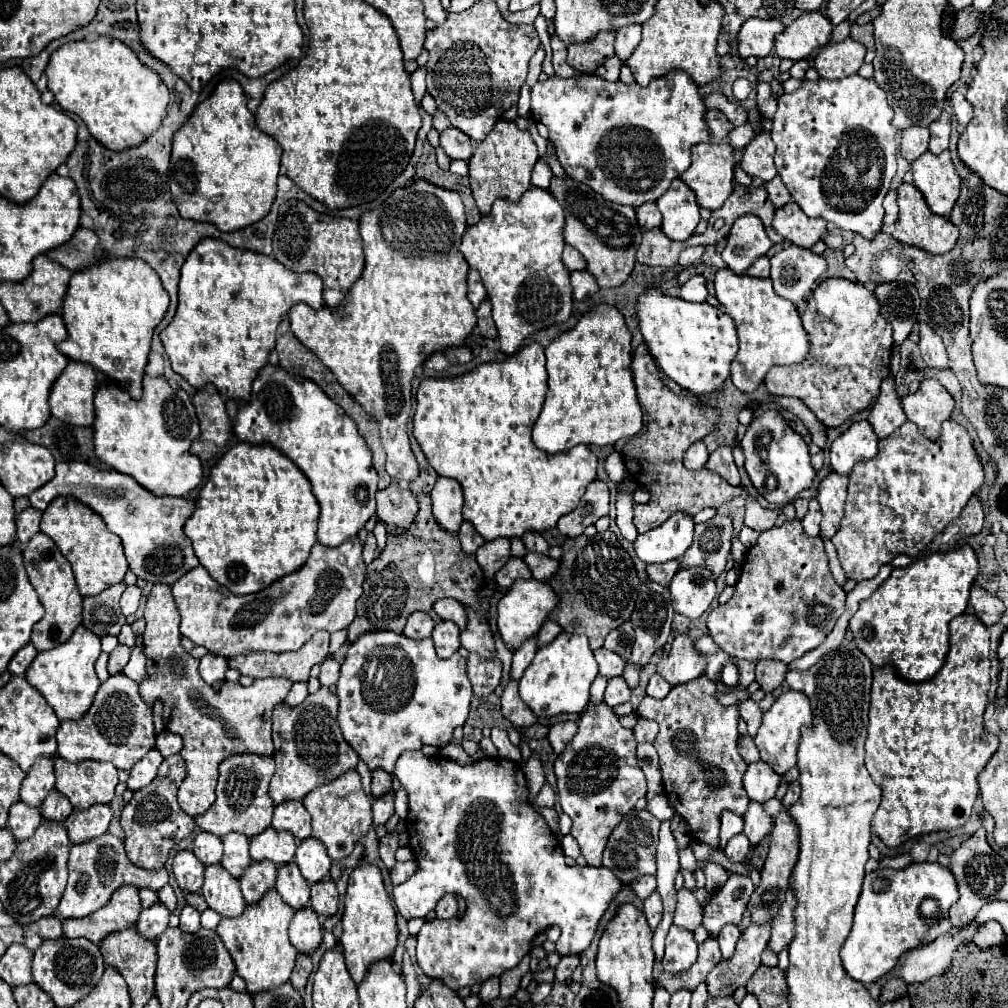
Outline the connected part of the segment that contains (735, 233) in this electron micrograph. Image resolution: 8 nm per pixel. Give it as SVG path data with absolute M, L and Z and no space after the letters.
M745 214L735 220L721 258L735 274L743 274L753 260L765 254L771 246L773 242L769 240L761 220L753 214Z

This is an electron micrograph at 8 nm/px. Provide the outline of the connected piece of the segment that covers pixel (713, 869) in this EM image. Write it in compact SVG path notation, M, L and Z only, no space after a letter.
M709 863L702 869L706 877L706 889L713 893L720 889L728 879L727 870L717 863Z

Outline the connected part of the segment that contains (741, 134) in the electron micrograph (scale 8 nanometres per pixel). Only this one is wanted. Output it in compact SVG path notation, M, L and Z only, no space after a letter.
M751 124L733 128L733 130L729 130L729 136L727 138L729 138L729 144L733 148L745 148L749 144L749 140L753 138L753 128L751 128Z

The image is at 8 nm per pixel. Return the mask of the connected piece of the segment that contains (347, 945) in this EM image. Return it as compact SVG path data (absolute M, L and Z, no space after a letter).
M361 860L359 866L351 872L347 894L345 894L345 912L341 918L343 934L339 938L343 946L343 956L347 970L355 984L361 982L367 968L383 958L391 958L397 946L397 924L395 924L395 908L383 884L383 874L377 864L369 860Z

